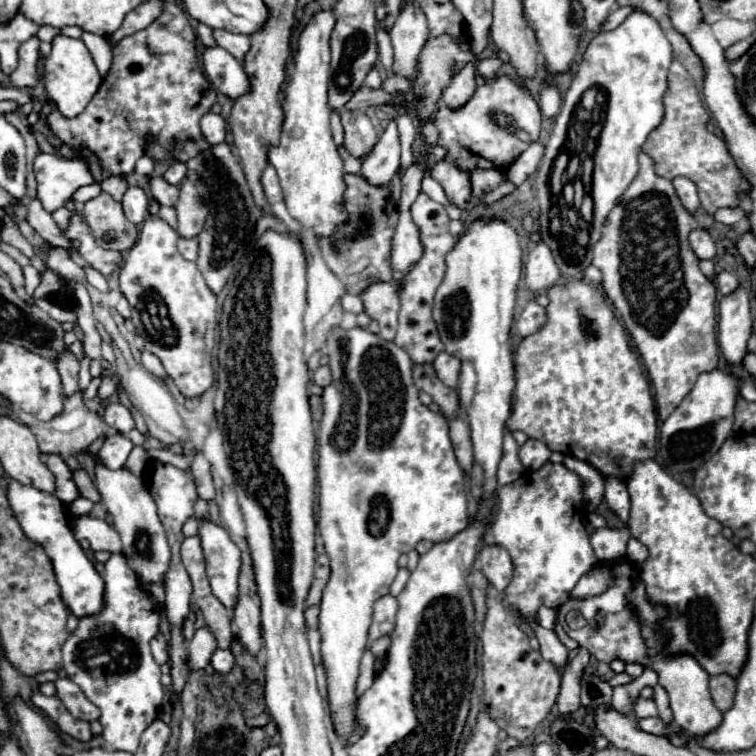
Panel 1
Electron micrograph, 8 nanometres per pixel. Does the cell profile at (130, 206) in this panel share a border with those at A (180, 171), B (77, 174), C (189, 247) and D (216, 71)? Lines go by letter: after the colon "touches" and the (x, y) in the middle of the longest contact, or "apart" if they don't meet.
A: apart
B: apart
C: apart
D: apart

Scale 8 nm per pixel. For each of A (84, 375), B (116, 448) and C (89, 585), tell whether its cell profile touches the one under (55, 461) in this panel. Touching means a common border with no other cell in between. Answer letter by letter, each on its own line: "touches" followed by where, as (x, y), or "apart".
A: apart
B: apart
C: touches (59, 499)

